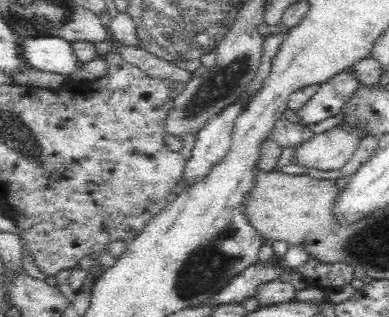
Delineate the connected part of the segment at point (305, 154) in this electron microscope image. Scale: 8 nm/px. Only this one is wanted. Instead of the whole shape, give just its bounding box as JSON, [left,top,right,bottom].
[295,126,362,171]

